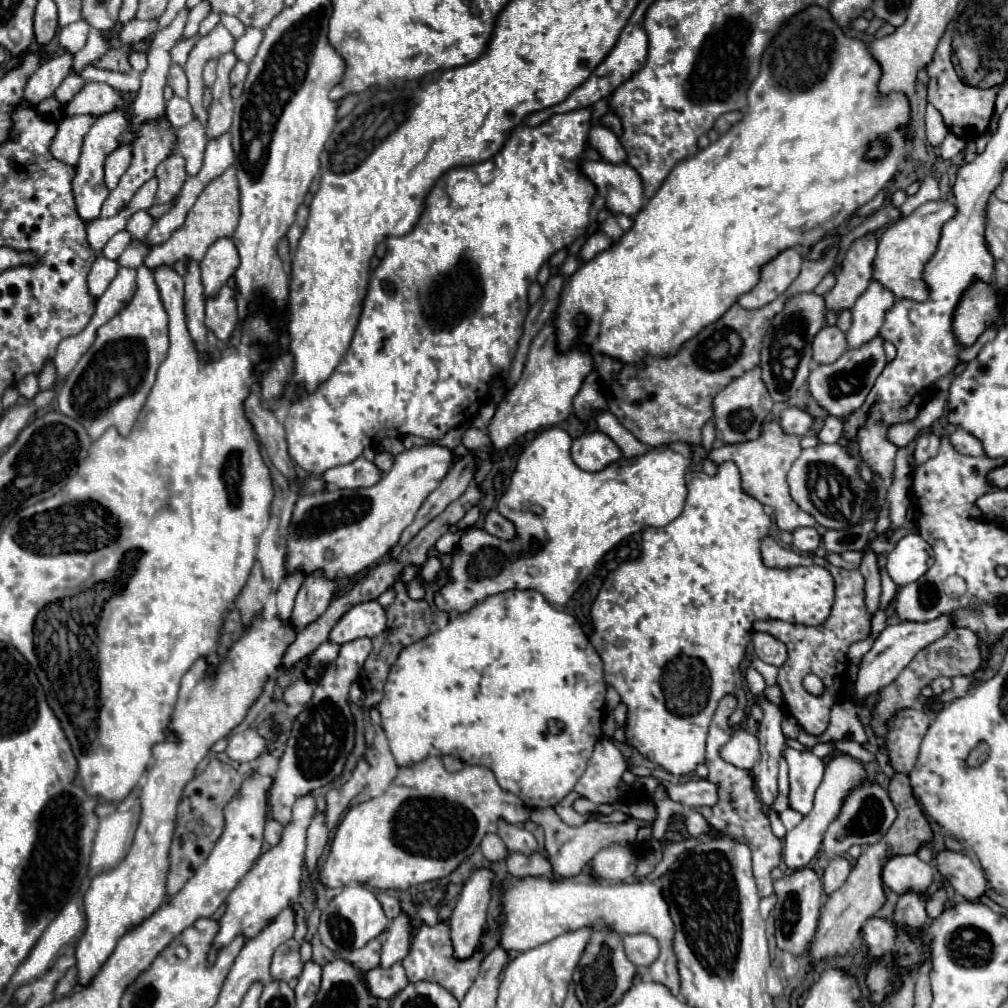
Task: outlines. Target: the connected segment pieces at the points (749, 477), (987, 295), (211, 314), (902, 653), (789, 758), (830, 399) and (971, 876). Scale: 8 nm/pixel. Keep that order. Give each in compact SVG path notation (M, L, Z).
M768 422L768 424L764 424L764 428L760 432L760 438L756 438L752 442L742 442L742 444L714 448L710 452L710 460L714 460L716 464L722 464L726 460L736 462L736 466L740 470L740 476L742 476L742 488L744 488L744 492L748 492L750 496L754 496L758 502L762 502L762 505L774 508L776 526L780 530L794 532L796 528L814 526L816 524L816 520L810 514L806 514L804 510L800 510L792 502L792 498L788 494L786 474L788 474L790 466L794 464L794 460L800 456L800 452L802 452L802 448L800 448L800 438L798 436L784 434L782 428L778 426L778 422Z
M974 282L962 296L956 312L954 312L954 336L958 344L970 346L976 342L976 338L998 320L998 306L1002 302L1002 296L996 294L996 290L984 282Z
M222 286L212 298L206 298L206 328L212 330L222 342L228 342L238 324L236 298L230 286Z
M940 616L932 622L922 622L922 624L916 624L916 622L900 622L900 624L894 624L894 626L886 626L880 636L876 638L876 642L872 644L870 652L862 658L860 662L860 670L858 670L858 676L856 676L856 682L854 682L854 704L862 704L870 694L882 690L884 686L888 686L890 682L896 680L896 676L900 674L900 670L922 650L926 648L930 642L942 638L948 630L952 628L950 624L950 618L948 616Z
M784 748L784 758L790 766L790 794L788 804L792 810L806 815L812 810L814 792L824 774L824 760L816 758L808 752L798 752L792 748Z
M876 336L870 342L866 342L864 346L856 348L856 350L846 350L836 362L832 364L820 364L810 372L808 378L808 390L810 396L828 410L828 414L836 416L836 418L844 418L848 416L852 410L860 408L860 404L864 402L866 394L870 392L874 380L878 378L878 374L884 370L886 366L886 354L882 348L882 338Z
M940 850L936 854L936 866L944 880L952 884L952 888L962 894L966 900L978 900L986 892L986 878L982 866L978 866L972 858L954 850Z

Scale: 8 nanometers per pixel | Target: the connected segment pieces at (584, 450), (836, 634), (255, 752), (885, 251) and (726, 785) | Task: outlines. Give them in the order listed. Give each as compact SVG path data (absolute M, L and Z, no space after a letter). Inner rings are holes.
M602 432L580 436L572 444L572 460L586 472L600 472L622 458L620 448Z
M764 536L762 538L762 562L768 568L796 568L806 564L822 564L830 570L836 586L836 600L832 606L832 612L826 622L820 626L802 626L802 624L790 624L784 620L768 620L768 622L754 622L754 630L772 634L774 638L782 640L788 648L788 660L780 666L780 688L784 694L784 706L788 714L792 714L798 724L809 734L822 734L828 726L828 714L832 704L838 700L838 692L842 688L842 674L846 670L846 650L850 644L866 640L870 634L870 616L864 608L864 578L860 570L844 570L832 566L826 558L820 556L802 556L798 552L782 548L774 538ZM806 674L816 674L824 682L824 694L814 696L804 690L802 680Z
M248 728L246 732L234 734L226 746L226 754L236 762L250 762L258 758L264 750L266 750L266 740L258 734L256 728Z
M944 200L926 202L910 216L902 216L900 220L892 222L878 240L878 252L872 262L872 278L880 282L884 288L892 290L892 294L900 298L908 298L914 302L924 302L928 298L926 286L922 284L922 270L926 262L936 252L936 244L940 238L942 226L956 214L956 206Z
M726 695L722 698L722 702L718 704L718 710L712 718L710 724L710 734L708 734L708 748L706 748L706 766L708 766L708 780L716 782L718 788L718 804L712 808L714 816L724 820L730 826L740 826L744 830L744 836L748 838L748 844L752 848L752 866L754 866L754 878L758 884L758 892L760 896L772 896L772 878L770 872L780 866L782 860L782 842L772 834L772 828L768 826L768 816L762 812L760 800L756 796L754 790L754 780L750 776L750 772L740 770L732 764L728 764L726 760L722 760L720 756L720 748L726 744L732 735L732 728L728 724L728 717L733 713L737 706L737 700L733 695Z

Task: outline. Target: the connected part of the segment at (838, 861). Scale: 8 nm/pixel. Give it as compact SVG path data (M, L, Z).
M842 856L830 860L830 864L826 866L824 876L822 876L826 894L832 894L834 890L838 890L838 888L846 882L846 878L848 878L848 874L850 874L850 868L852 868L850 862L848 862L846 858L842 858Z

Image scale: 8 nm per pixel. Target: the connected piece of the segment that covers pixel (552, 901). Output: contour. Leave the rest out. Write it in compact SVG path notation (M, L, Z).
M522 878L518 882L512 882L506 886L506 894L504 894L504 914L506 920L502 924L502 936L500 936L500 944L506 950L530 950L536 948L544 942L554 940L556 936L568 932L568 930L580 930L580 928L604 928L604 926L612 926L612 930L616 930L620 936L626 934L638 934L638 932L646 932L652 934L658 944L660 944L660 958L664 958L664 962L660 962L660 966L650 966L652 978L656 982L666 984L674 996L680 996L680 976L678 976L678 958L672 950L672 938L676 934L676 926L672 926L672 918L670 918L670 910L668 910L668 902L664 902L662 890L658 884L644 880L644 882L622 882L622 884L600 884L600 882L574 882L574 880L556 880L552 882L550 878Z

